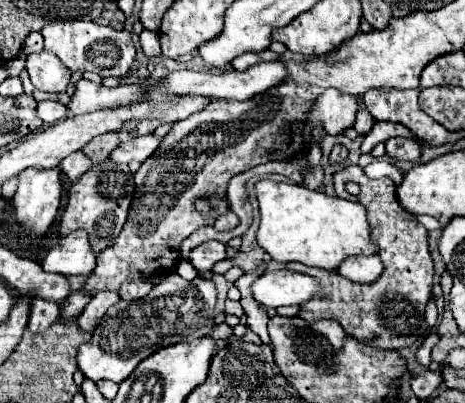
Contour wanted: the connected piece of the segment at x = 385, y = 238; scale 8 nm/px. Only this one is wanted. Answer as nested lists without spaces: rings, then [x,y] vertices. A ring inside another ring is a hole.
[[[359,165],[343,167],[333,173],[335,193],[341,199],[353,199],[345,191],[345,183],[355,181],[361,185],[361,193],[355,197],[367,209],[367,221],[371,225],[371,239],[379,245],[379,257],[383,261],[383,273],[375,283],[359,285],[343,281],[327,283],[327,295],[317,301],[309,301],[301,307],[299,317],[307,321],[333,319],[337,321],[347,335],[379,349],[401,349],[415,343],[419,335],[427,333],[425,325],[425,307],[433,289],[433,259],[429,251],[429,233],[427,229],[409,215],[397,201],[397,185],[393,179],[369,179]]]

